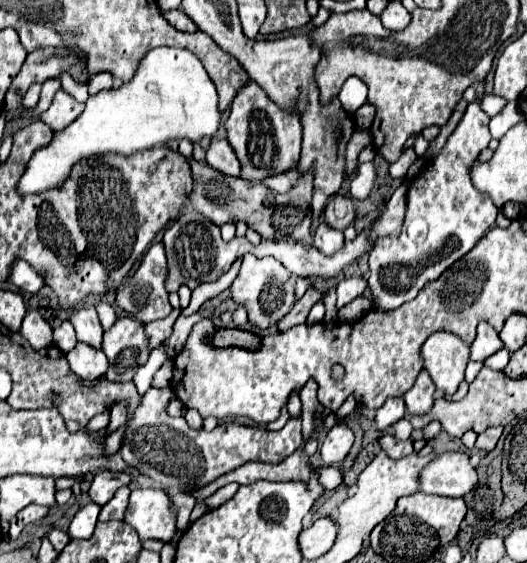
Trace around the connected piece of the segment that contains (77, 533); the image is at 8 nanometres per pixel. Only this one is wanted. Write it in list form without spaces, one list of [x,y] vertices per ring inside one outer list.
[[[89,503],[81,507],[69,525],[69,539],[89,539],[95,531],[99,511],[101,507],[97,503]]]

